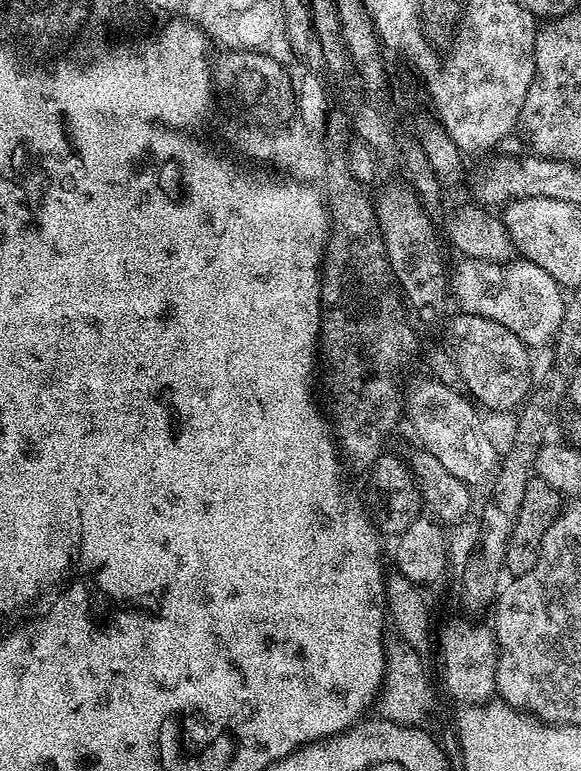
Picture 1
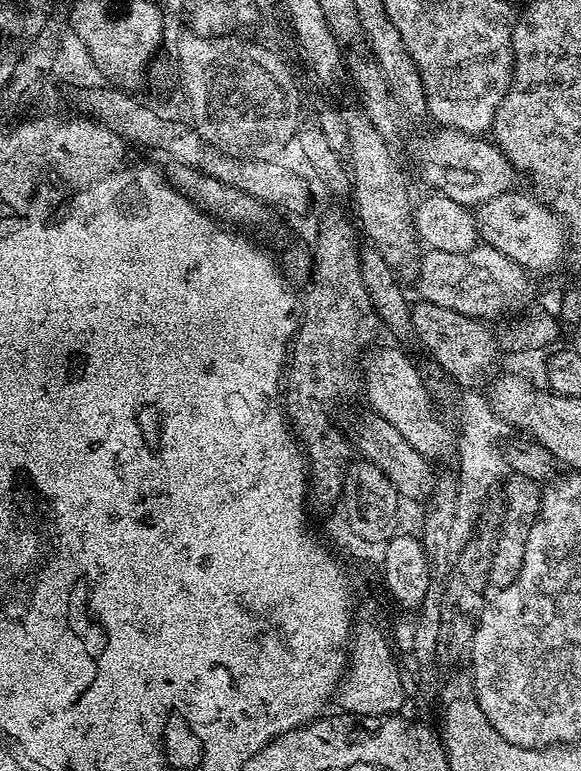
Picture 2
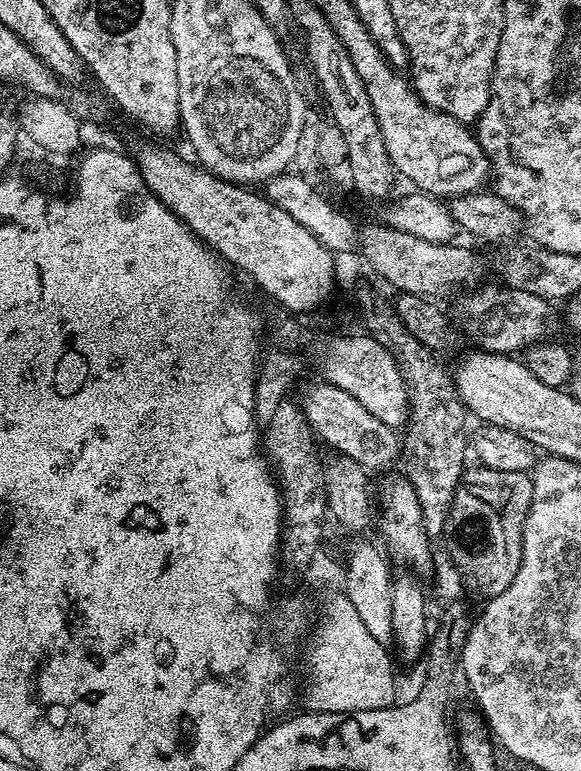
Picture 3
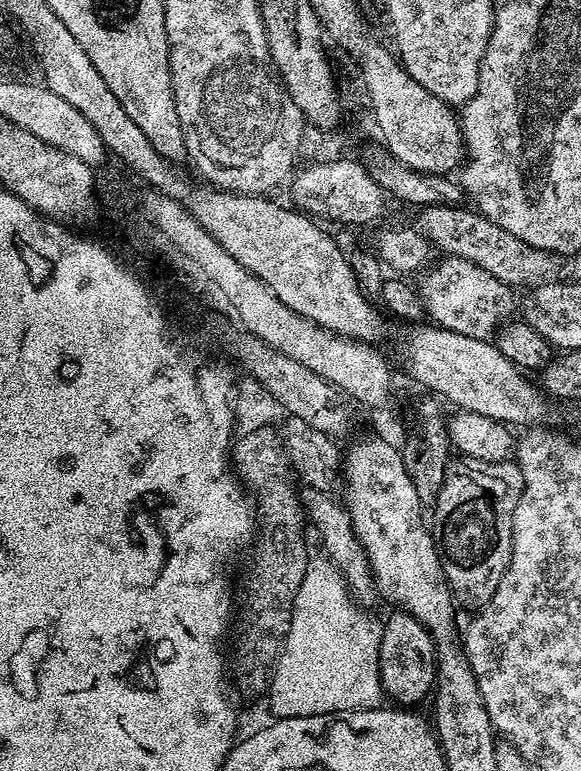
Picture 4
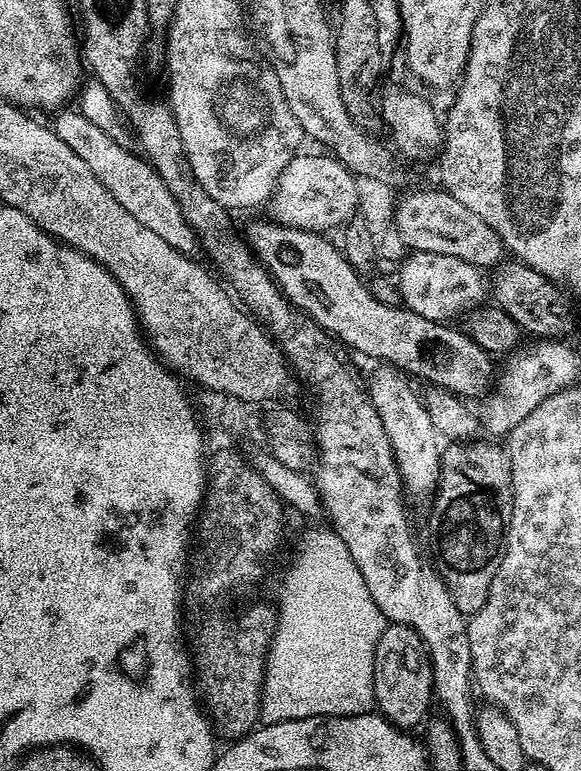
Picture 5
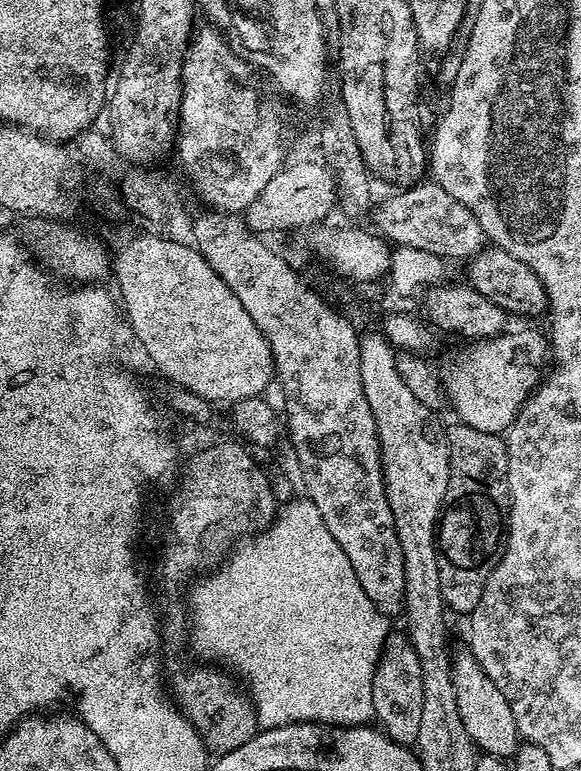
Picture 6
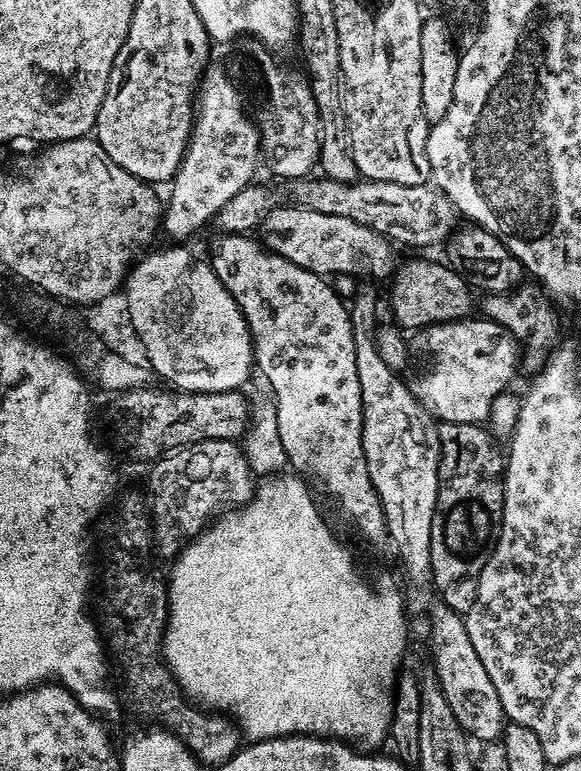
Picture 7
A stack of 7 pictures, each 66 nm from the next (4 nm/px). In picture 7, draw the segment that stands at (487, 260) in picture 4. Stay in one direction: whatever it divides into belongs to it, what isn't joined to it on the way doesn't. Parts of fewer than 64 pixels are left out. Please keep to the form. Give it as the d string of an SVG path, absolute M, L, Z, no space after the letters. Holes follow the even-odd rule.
M327 178L312 179L291 181L292 196L296 199L293 201L299 207L318 210L318 214L349 216L355 224L373 228L380 236L397 245L409 244L412 248L432 248L440 243L443 245L458 227L456 207L435 186L398 186L394 182L365 179L343 184Z

